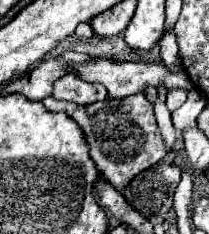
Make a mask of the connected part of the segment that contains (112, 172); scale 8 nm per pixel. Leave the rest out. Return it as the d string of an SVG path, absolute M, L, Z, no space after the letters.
M143 93L129 95L123 99L105 99L99 103L85 105L85 107L71 105L65 101L55 101L55 97L51 97L51 95L45 97L41 103L49 111L63 111L63 113L71 115L71 119L75 123L79 123L79 127L83 129L85 139L89 143L91 159L99 167L99 173L117 191L123 191L135 175L153 167L167 155L165 143L159 135L159 127L157 127L155 115L153 115L153 105L147 101L147 97Z

